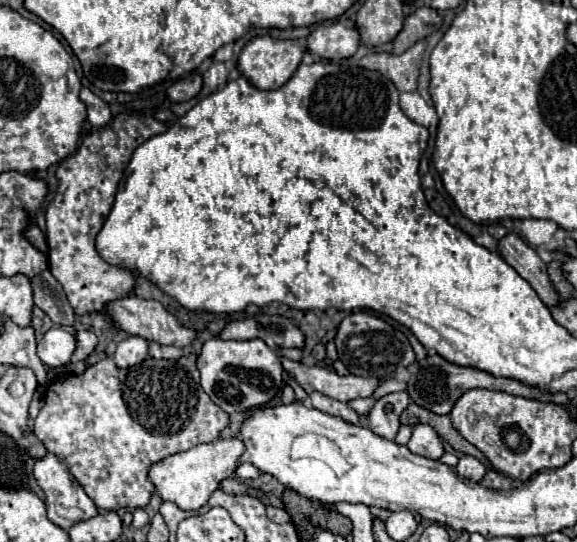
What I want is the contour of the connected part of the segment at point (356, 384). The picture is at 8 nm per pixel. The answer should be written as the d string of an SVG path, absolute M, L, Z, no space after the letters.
M280 357L280 363L282 363L284 371L290 373L308 395L318 391L318 393L330 395L332 399L338 399L342 403L350 403L358 397L372 397L376 387L382 381L390 379L390 375L386 375L386 377L358 377L358 375L340 377L332 369L318 367L318 365L308 367L308 365L292 361L288 357Z

